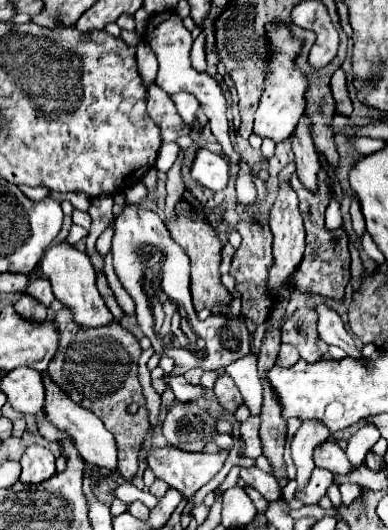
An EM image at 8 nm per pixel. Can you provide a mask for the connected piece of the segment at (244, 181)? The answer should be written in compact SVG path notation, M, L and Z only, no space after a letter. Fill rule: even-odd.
M241 163L241 171L239 171L239 177L237 177L237 197L245 205L257 203L257 191L255 191L253 175L249 173L247 163Z

